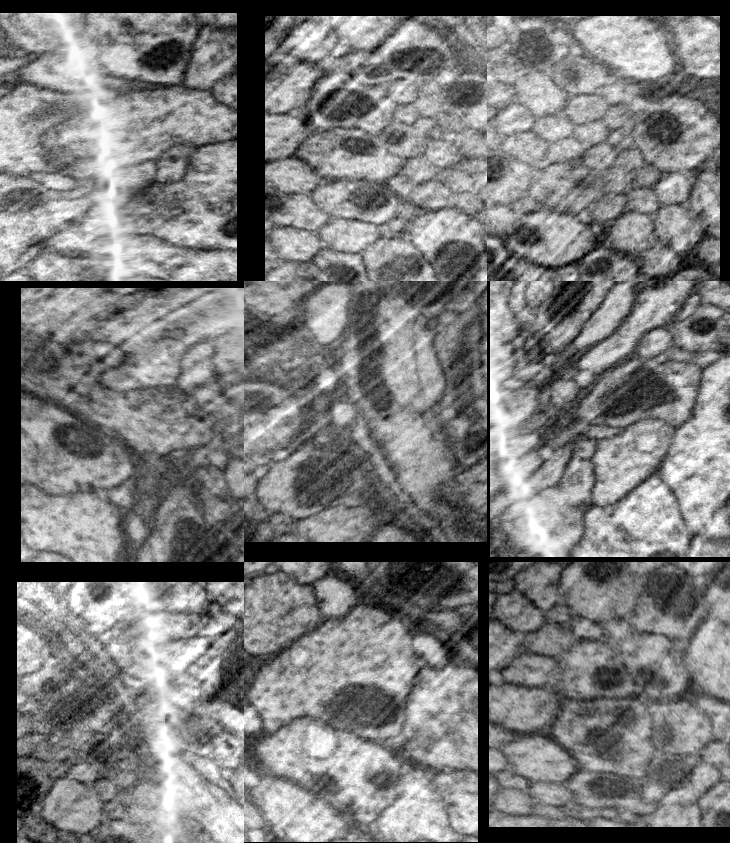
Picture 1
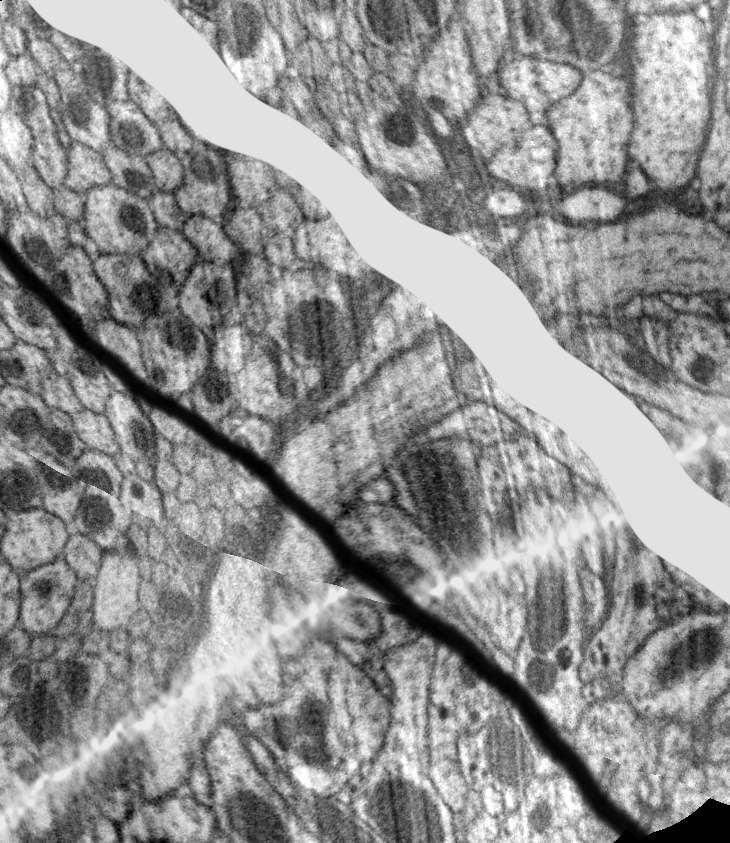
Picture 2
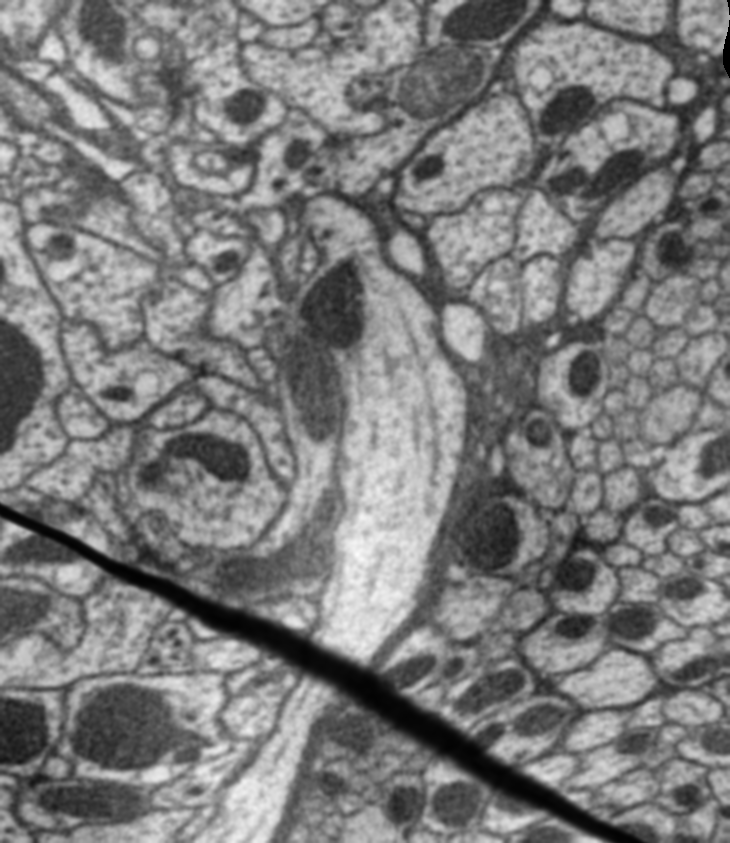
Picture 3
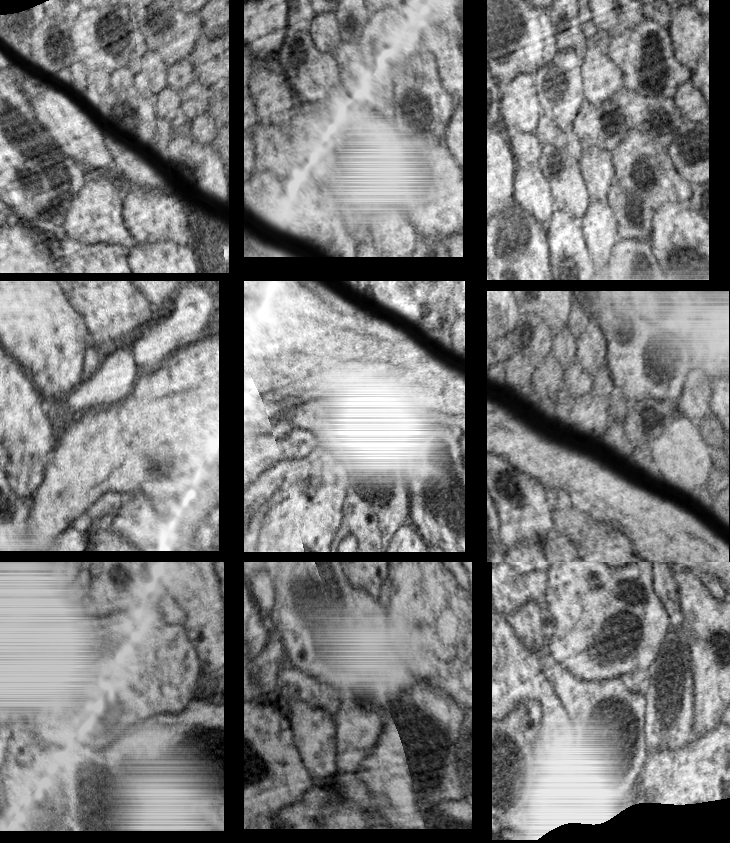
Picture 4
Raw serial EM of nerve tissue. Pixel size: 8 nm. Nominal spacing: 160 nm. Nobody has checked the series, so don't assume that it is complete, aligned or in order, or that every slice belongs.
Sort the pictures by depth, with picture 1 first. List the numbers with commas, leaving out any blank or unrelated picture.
1, 3, 4, 2

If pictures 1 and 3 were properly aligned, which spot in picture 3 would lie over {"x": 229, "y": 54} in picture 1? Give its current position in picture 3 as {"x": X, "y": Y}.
{"x": 45, "y": 409}

